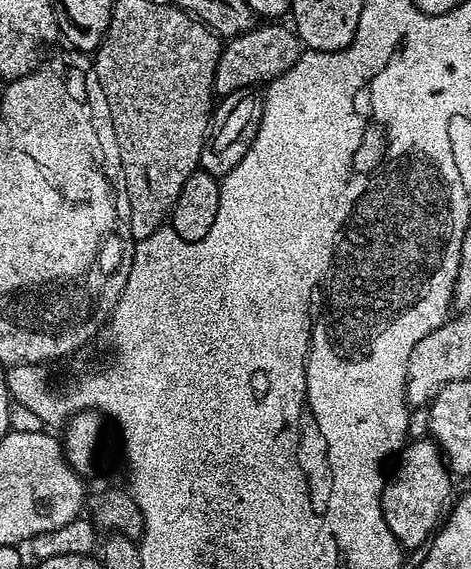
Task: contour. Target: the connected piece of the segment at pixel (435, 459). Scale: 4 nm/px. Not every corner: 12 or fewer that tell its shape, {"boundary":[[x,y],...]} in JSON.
{"boundary":[[431,438],[405,443],[380,505],[400,547],[437,531],[454,476]]}

